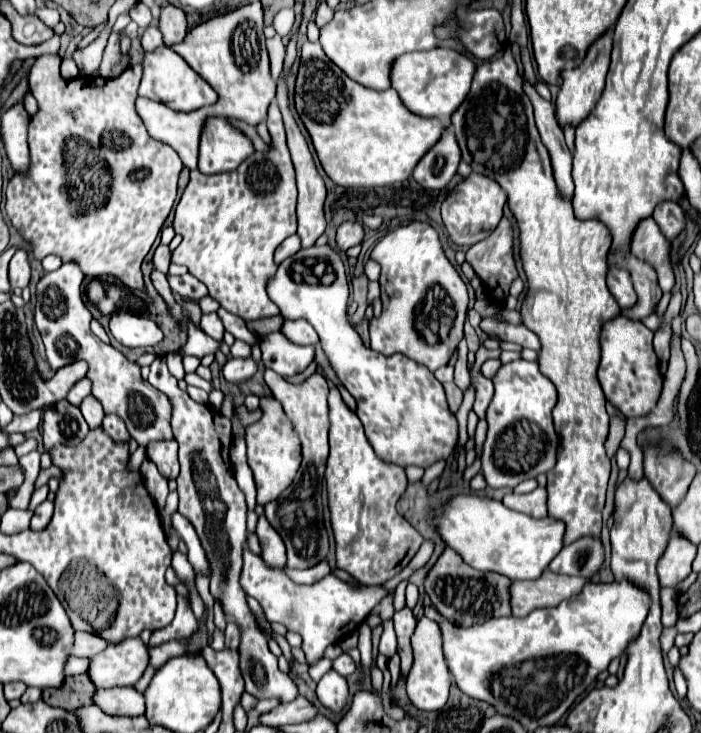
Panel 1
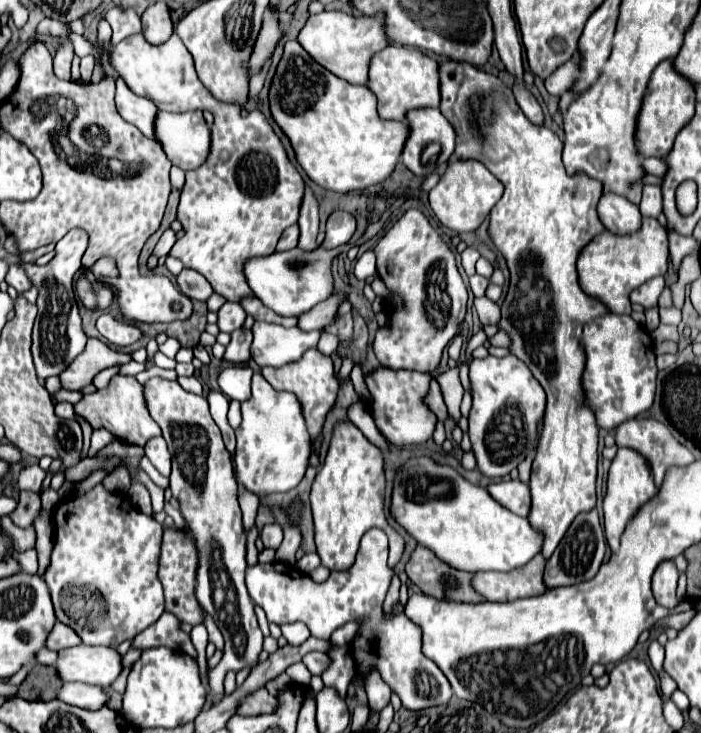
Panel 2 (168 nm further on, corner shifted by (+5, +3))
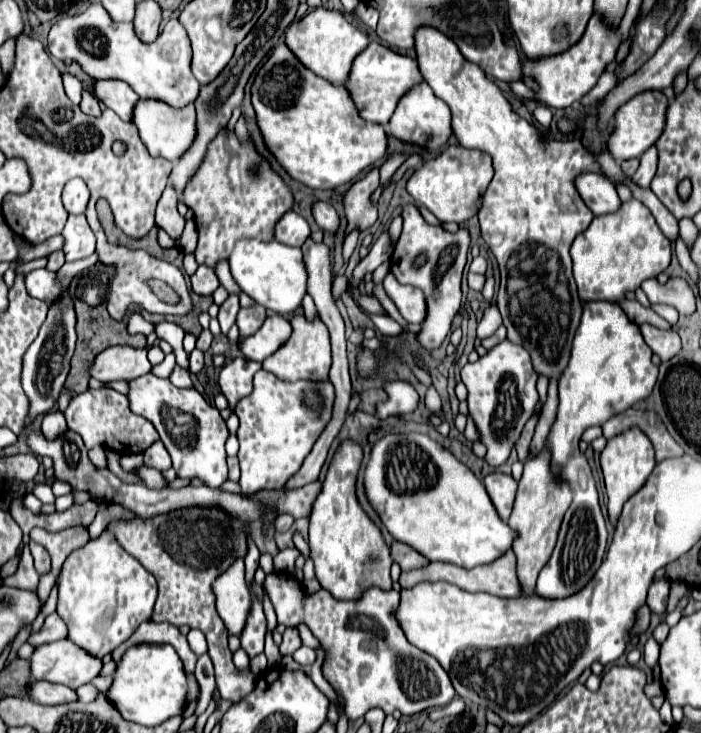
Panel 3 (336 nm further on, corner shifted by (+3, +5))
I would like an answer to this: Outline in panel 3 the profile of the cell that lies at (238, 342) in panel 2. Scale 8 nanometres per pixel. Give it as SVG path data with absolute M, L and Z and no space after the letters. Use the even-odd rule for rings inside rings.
M254 305L250 309L240 309L238 313L238 329L240 329L240 337L250 337L252 333L256 333L256 329L260 329L260 325L264 323L266 319L266 309L262 305Z

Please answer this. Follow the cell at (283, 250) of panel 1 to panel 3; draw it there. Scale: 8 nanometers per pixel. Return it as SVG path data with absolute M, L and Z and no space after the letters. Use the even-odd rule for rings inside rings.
M294 211L286 213L276 225L276 241L290 247L302 247L308 235L310 235L308 223Z

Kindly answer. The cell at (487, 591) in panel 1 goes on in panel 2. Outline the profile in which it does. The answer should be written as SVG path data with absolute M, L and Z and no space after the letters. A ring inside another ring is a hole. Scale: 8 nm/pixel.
M418 545L412 551L410 561L406 563L406 575L426 595L432 595L436 599L470 601L470 603L484 601L482 595L478 595L470 587L470 573L458 571L458 569L442 563L426 547Z

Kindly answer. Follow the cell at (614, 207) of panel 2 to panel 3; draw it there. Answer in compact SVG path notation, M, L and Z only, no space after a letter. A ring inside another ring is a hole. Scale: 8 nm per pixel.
M598 173L580 175L576 179L576 187L578 193L584 197L584 203L596 217L616 213L616 209L620 209L622 205L614 183Z

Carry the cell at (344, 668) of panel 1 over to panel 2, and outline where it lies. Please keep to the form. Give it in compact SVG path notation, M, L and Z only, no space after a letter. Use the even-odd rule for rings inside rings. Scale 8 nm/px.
M312 651L312 653L308 653L308 655L302 659L302 663L308 667L308 671L310 671L312 675L322 675L322 671L328 667L330 659L328 659L326 653Z

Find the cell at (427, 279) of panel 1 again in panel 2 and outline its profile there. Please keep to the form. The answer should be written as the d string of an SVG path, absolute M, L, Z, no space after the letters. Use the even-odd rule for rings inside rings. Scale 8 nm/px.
M408 209L378 241L374 253L378 259L376 267L380 279L390 287L390 291L394 291L404 301L402 309L390 313L390 327L378 329L374 339L374 353L380 359L380 363L384 363L390 369L410 369L430 373L438 367L444 347L454 339L454 335L458 333L458 325L466 315L468 293L458 273L454 251L442 241L442 237L434 231L430 221L418 209Z

